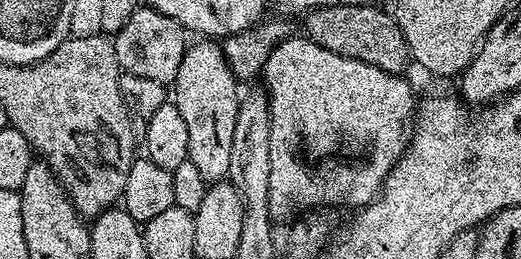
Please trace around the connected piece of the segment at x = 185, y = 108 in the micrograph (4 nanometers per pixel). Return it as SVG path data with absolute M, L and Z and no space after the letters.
M212 38L197 41L197 44L189 43L184 49L182 66L178 66L174 81L174 102L190 133L188 158L198 166L204 180L220 182L228 175L230 149L234 147L234 122L238 122L242 96L236 93L238 81L226 62L223 47Z

